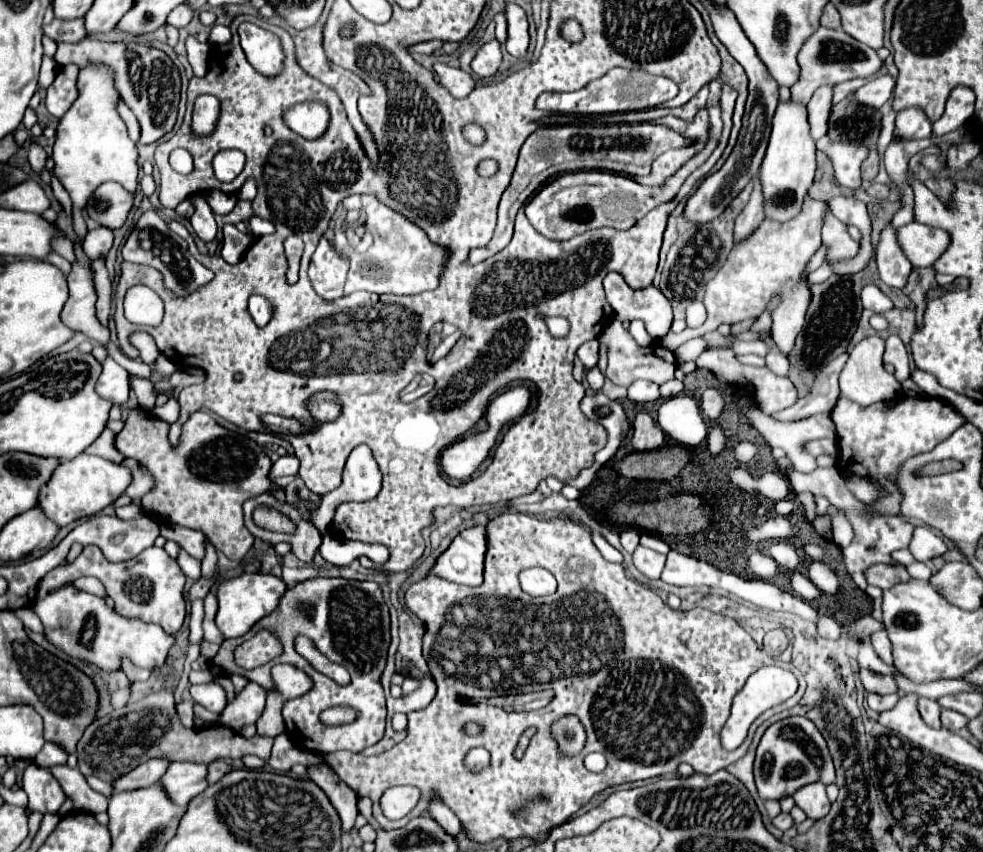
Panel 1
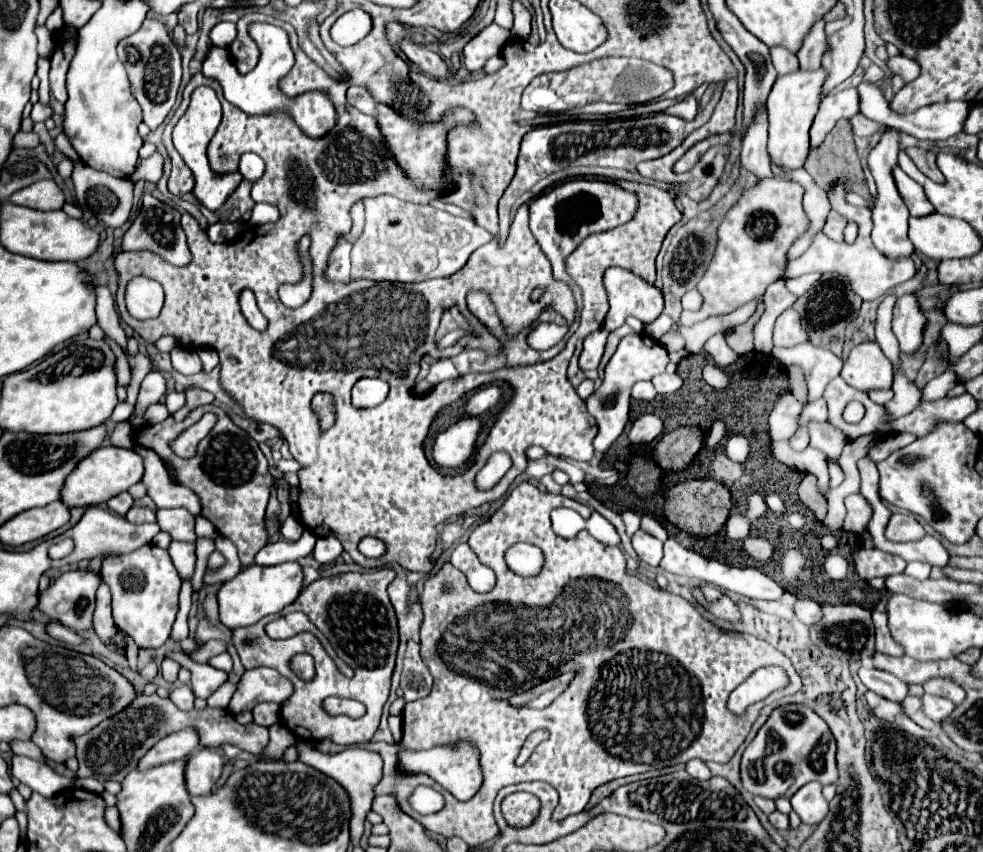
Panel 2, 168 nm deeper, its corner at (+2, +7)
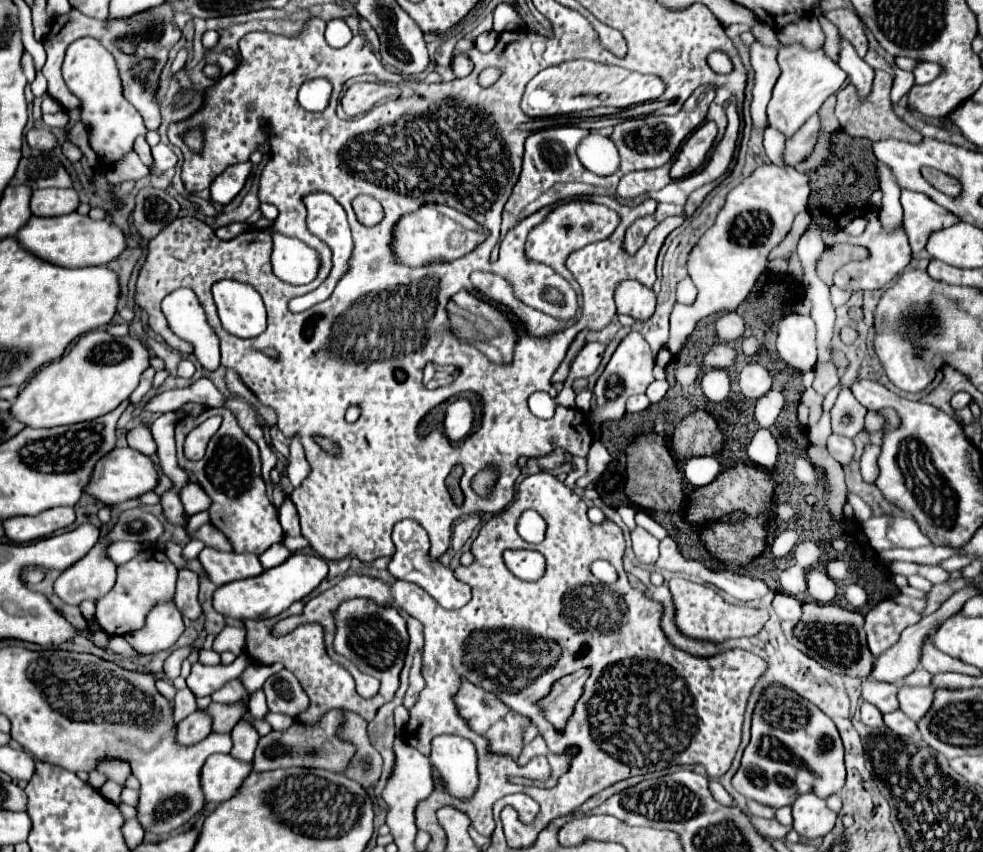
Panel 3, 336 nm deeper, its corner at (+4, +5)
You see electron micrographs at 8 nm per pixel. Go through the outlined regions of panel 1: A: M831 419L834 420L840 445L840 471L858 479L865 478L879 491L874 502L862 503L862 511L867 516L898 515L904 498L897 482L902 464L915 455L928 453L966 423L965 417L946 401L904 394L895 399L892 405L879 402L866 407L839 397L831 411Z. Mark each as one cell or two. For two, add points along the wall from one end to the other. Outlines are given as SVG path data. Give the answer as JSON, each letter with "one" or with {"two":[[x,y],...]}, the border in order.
{"A":"one"}

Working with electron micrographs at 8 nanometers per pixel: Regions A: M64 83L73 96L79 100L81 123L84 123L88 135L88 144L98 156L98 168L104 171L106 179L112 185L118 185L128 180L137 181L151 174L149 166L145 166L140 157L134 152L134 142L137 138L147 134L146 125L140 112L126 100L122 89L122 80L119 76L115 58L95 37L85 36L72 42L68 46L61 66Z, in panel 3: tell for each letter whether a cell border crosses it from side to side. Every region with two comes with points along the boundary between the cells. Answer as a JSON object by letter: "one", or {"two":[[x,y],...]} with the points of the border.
{"A":{"two":[[133,151],[130,151],[112,169],[104,171]]}}

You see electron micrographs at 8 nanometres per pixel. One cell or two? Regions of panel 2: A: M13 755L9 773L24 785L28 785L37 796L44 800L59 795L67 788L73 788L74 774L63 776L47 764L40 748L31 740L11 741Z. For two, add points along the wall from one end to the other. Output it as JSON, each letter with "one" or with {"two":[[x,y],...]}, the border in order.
{"A":{"two":[[13,754],[27,755],[46,762]]}}

